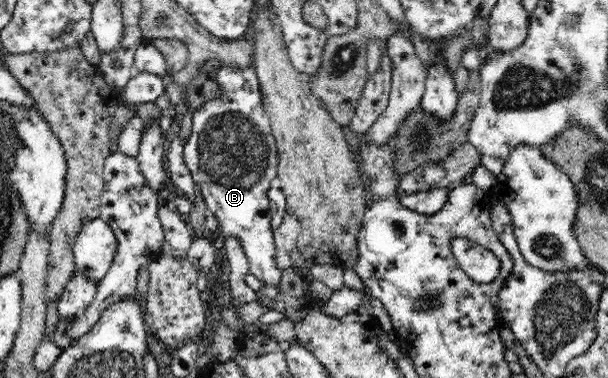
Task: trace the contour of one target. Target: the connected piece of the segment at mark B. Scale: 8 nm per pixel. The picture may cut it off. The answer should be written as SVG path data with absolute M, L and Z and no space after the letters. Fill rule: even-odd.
M224 66L216 73L216 84L222 88L222 95L205 101L200 109L193 112L193 130L184 143L184 163L192 174L193 181L200 187L207 211L215 214L219 223L221 237L237 237L249 261L249 273L260 280L257 301L270 305L280 293L282 270L275 260L275 239L271 223L268 190L270 181L276 177L277 146L271 132L268 112L263 106L263 93L255 67L237 69Z

